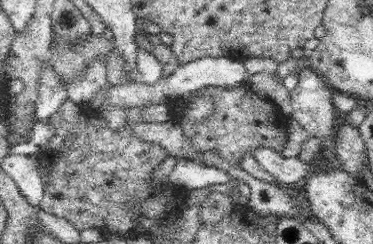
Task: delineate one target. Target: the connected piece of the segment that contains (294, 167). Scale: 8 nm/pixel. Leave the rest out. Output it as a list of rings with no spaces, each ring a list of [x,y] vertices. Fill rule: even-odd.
[[[255,147],[249,155],[257,160],[263,170],[275,177],[277,183],[285,187],[307,178],[311,171],[310,165],[298,156],[287,158],[271,147]]]

